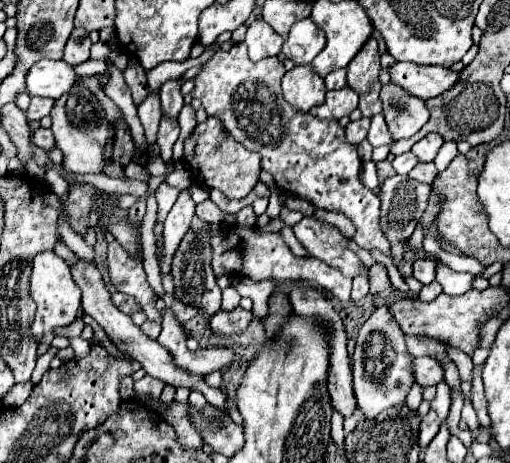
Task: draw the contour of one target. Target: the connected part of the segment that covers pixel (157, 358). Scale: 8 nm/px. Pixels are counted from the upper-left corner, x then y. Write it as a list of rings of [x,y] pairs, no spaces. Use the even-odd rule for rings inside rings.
[[[79,259],[77,265],[71,267],[71,273],[73,273],[73,277],[75,277],[75,283],[77,283],[79,289],[83,291],[83,295],[81,295],[83,311],[85,311],[87,315],[91,315],[91,317],[101,325],[101,329],[107,333],[107,337],[109,337],[111,343],[119,349],[119,353],[127,353],[129,357],[137,359],[137,361],[143,365],[143,369],[145,369],[151,377],[161,379],[163,383],[173,385],[173,387],[187,387],[187,389],[191,389],[191,391],[199,391],[199,393],[205,395],[205,399],[207,399],[209,405],[213,405],[213,407],[217,407],[217,409],[229,413],[229,409],[227,409],[227,393],[225,393],[225,391],[209,387],[209,385],[205,383],[205,377],[203,377],[203,375],[187,373],[185,369],[177,367],[175,361],[173,361],[173,355],[169,353],[169,349],[161,347],[159,341],[149,339],[149,337],[147,337],[147,335],[145,335],[145,333],[143,333],[143,331],[131,321],[129,315],[121,313],[121,311],[113,305],[113,301],[111,301],[111,293],[109,293],[109,287],[103,283],[101,273],[97,271],[95,263],[85,263],[83,259]]]

